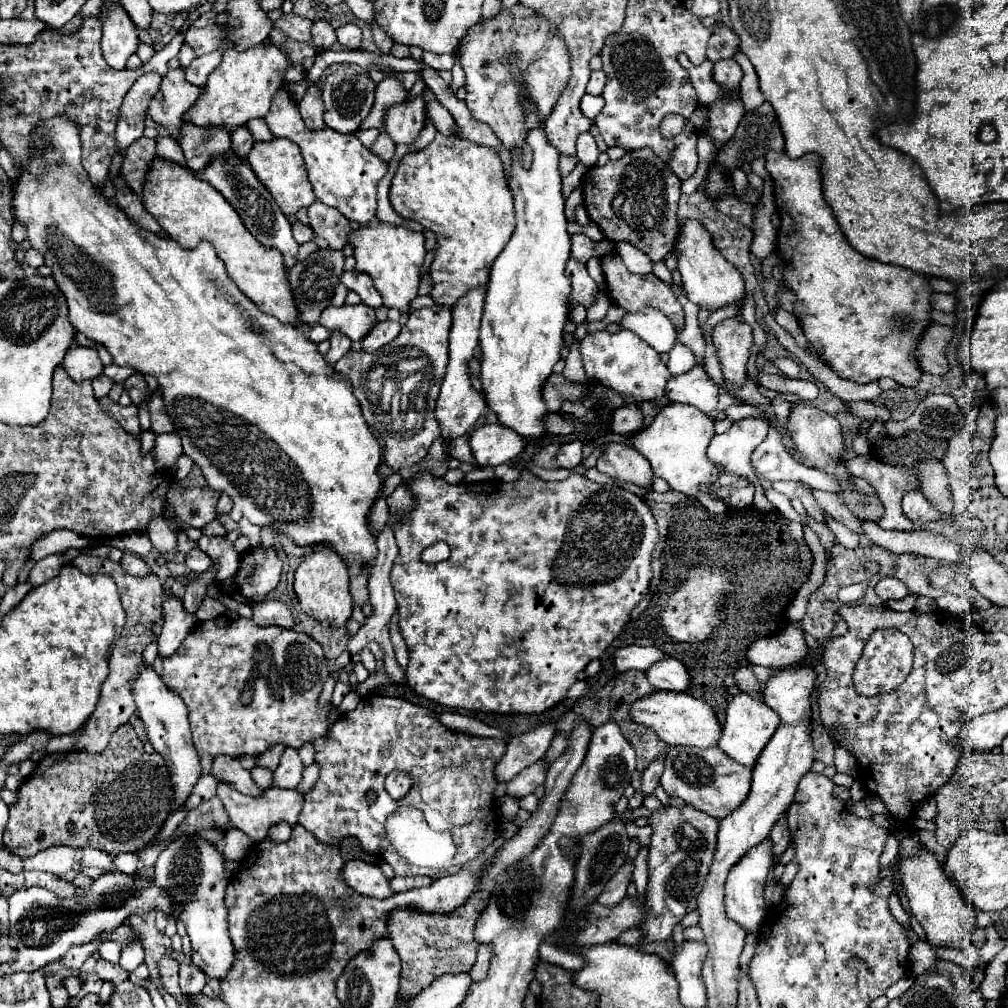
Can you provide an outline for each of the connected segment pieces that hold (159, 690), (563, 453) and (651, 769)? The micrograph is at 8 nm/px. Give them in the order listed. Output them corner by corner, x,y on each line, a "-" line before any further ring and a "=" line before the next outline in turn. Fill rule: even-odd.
140,663
140,669
138,669
136,677
132,679
132,695
134,695
138,717
142,719
144,729
148,733
148,741
152,743
154,751
158,751
166,759
166,765
170,767
170,777
174,783
174,805
180,807
192,793
198,777
202,775
200,757
196,755
196,749
192,745
188,709
186,709
182,697
178,693
174,693
172,689
168,689
164,685
162,677
148,663
=
574,439
570,443
564,443
556,455
556,463
558,467
566,467
566,469
572,469
576,465
580,465
582,461
582,441
580,439
=
660,753
660,757
656,757
656,761
652,765
648,765
648,769
644,771
644,777
642,777
642,795
654,793
654,787
660,781
660,773
664,771
664,761
666,761
666,753

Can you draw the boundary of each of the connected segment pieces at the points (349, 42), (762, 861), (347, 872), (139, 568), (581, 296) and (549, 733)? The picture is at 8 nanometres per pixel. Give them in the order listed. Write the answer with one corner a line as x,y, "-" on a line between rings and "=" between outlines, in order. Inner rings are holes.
354,23
342,25
342,27
336,29
336,35
338,35
338,43
342,43
344,47
348,47
348,49
358,49
360,47
362,31
360,31
358,25
354,25
=
766,837
764,841
760,841
760,845
752,847
744,857
740,857
740,861
736,861
736,865
732,865
732,869
728,871
726,883
724,883
724,907
726,907
726,915
740,923
746,931
758,931
764,915
766,915
766,901
764,901
764,887
766,887
766,877
774,865
774,843
770,837
=
348,861
342,869
342,879
346,885
352,887
354,893
374,897
374,899
388,899
394,893
390,891
388,879
382,875
378,865
366,861
=
134,553
124,555
122,561
120,561
120,567
130,575
146,575
146,573
150,573
150,567
144,563
144,559
140,555
134,555
=
570,257
568,265
566,265
566,273
568,279
572,281
572,297
570,297
570,305
582,303
582,305
590,305
592,303
592,295
598,291
596,281
588,275
586,265
576,261
574,257
=
548,721
524,735
512,737
504,757
496,765
498,781
510,781
522,769
526,769
528,765
542,759
550,747
550,741
554,739
556,731
558,731
558,721

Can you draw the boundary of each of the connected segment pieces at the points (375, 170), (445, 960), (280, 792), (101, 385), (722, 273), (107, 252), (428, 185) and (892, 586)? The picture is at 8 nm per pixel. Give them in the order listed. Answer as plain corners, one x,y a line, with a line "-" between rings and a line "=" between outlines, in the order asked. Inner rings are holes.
278,89
278,93
274,95
270,113
266,115
266,123
274,133
274,137
286,137
302,149
302,157
308,169
308,179
314,187
318,201
338,209
344,217
348,217
358,225
366,225
376,217
378,183
388,173
388,163
370,149
366,149
356,139
354,133
344,135
328,127
320,131
308,131
298,113
298,107
294,105
294,101
290,101
284,89
=
474,893
462,907
452,913
434,913
428,915
416,909
394,909
388,915
388,937
394,943
396,953
402,959
402,975
400,975
400,995
414,997
418,993
418,985
430,985
436,975
446,973
466,973
476,963
476,941
472,937
474,923
480,911
488,905
488,893
=
218,783
218,797
222,799
234,827
238,827
246,835
250,835
252,841
264,841
268,837
268,829
280,821
294,827
298,823
298,815
304,805
304,795
298,789
280,789
280,787
270,787
258,797
248,797
248,795
242,795
236,789
232,789
232,785
=
100,375
100,377
92,379
94,397
96,397
96,399
100,399
100,397
106,397
106,395
108,395
108,391
112,389
112,385
114,385
114,383
112,383
108,377
104,377
104,375
=
692,219
686,221
684,229
680,229
676,249
680,251
678,271
682,275
682,285
684,285
684,291
692,303
696,303
698,307
706,307
710,313
724,305
730,305
730,303
736,303
738,307
744,305
742,275
738,273
738,269
732,263
728,263
716,251
716,247
712,245
710,233
698,221
692,221
=
56,115
48,121
42,121
32,131
32,151
42,151
42,155
28,155
22,165
18,167
18,181
12,185
12,213
14,219
26,227
28,235
26,241
32,245
32,249
40,251
44,255
44,265
52,269
52,277
56,285
60,285
60,291
66,297
68,303
68,319
72,327
80,333
84,333
90,341
106,347
106,351
112,355
116,365
126,365
142,375
152,375
158,381
166,413
174,423
174,431
182,439
184,455
190,457
204,473
208,485
212,489
226,493
232,497
234,507
230,511
230,517
234,521
240,521
246,517
250,523
258,527
270,527
272,531
286,535
294,545
298,547
330,547
334,549
348,567
354,565
356,557
360,555
362,565
372,565
376,561
376,535
372,533
372,527
368,525
368,515
372,505
382,493
382,477
380,477
380,463
382,463
382,445
378,443
376,435
368,427
366,419
362,417
362,409
352,395
352,387
348,377
340,377
340,373
334,371
332,365
324,363
324,355
316,349
316,343
312,343
298,327
282,325
276,317
266,315
260,311
240,289
238,285
228,277
228,271
220,257
214,251
212,243
200,243
196,249
184,249
178,241
170,237
156,237
156,233
144,233
144,229
136,229
128,217
124,217
124,211
120,211
118,205
112,203
112,199
104,197
104,191
90,183
88,173
82,167
82,145
80,145
80,127
70,121
64,115
-
210,405
218,407
218,411
226,413
208,413
=
436,133
436,139
428,147
424,147
418,153
404,155
392,179
390,203
398,215
406,219
414,219
422,227
436,233
438,253
432,261
430,277
432,277
432,299
438,305
454,305
470,289
484,287
488,283
492,261
510,241
514,229
512,195
506,187
506,177
500,159
492,149
474,145
466,139
460,139
458,135
444,137
=
884,577
878,581
878,585
874,587
876,595
882,597
884,601
890,601
890,599
902,599
906,597
910,591
906,589
906,585
894,577

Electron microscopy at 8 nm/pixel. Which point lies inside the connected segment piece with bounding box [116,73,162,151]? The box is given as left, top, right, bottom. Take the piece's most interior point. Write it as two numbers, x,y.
131,121

